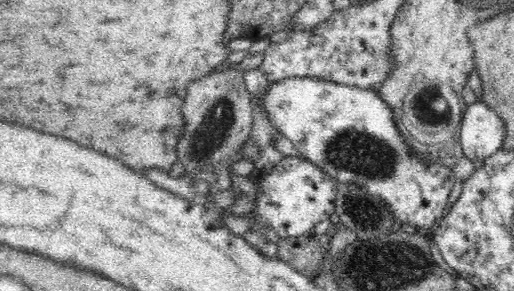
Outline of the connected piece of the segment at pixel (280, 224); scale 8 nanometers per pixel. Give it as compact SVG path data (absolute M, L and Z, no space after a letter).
M284 157L271 172L263 176L262 185L257 185L256 205L257 217L252 219L255 226L261 229L273 229L281 239L309 235L322 220L330 218L335 212L335 184L333 179L321 167L305 158Z

